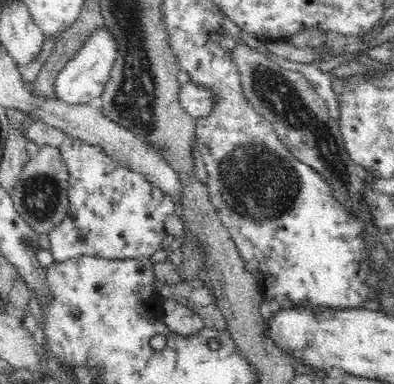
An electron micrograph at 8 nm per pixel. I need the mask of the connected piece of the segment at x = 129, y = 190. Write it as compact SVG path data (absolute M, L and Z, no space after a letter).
M66 136L58 148L68 173L69 204L64 219L48 233L51 244L49 251L54 261L63 262L83 255L104 259L150 258L153 253L162 249L161 243L167 235L164 223L174 214L176 207L172 202L173 198L152 185L145 175L122 167L114 156L108 155L100 146Z

